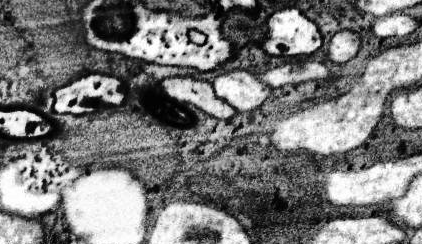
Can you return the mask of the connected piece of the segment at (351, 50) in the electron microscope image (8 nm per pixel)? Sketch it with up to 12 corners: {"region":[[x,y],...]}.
{"region":[[337,31],[327,57],[345,63],[357,55],[361,39],[353,31]]}

